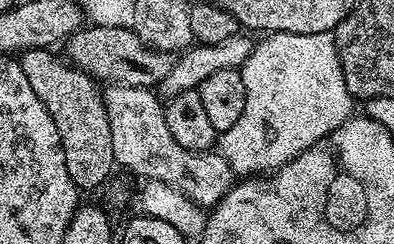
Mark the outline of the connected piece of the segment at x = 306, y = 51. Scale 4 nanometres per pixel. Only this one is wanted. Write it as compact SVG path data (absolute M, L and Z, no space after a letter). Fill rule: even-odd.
M271 33L262 43L255 45L250 58L240 67L246 95L250 98L250 106L258 106L258 118L266 118L266 138L270 138L270 150L278 154L290 138L290 126L294 126L294 146L308 147L330 135L337 126L351 117L350 102L352 95L346 91L346 77L342 75L342 61L338 58L338 49L333 37L324 34L279 34Z

